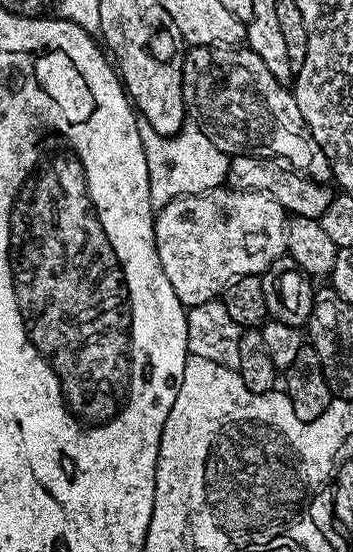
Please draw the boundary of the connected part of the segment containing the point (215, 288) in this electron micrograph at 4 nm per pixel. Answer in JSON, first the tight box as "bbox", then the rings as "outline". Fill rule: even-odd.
{"bbox":[155,187,289,307],"outline":[[[224,187],[213,189],[210,193],[193,193],[159,206],[155,218],[156,250],[162,271],[166,271],[166,279],[170,279],[174,295],[178,295],[185,307],[219,298],[236,277],[263,274],[265,269],[271,269],[279,262],[276,260],[280,256],[285,256],[288,248],[289,218],[286,210],[265,193],[229,191]]]}

